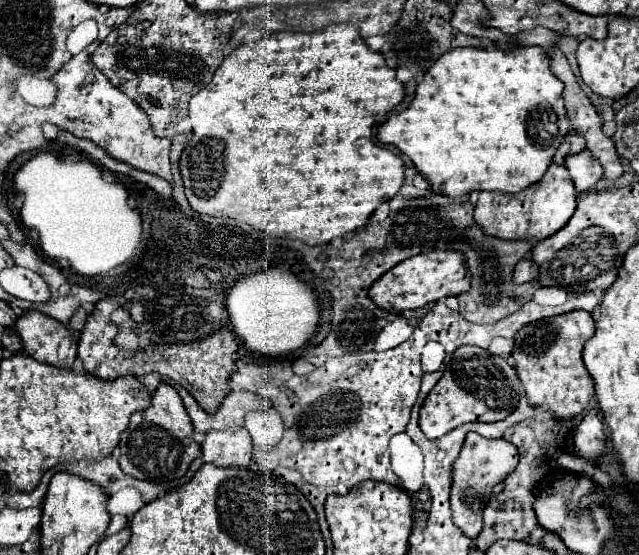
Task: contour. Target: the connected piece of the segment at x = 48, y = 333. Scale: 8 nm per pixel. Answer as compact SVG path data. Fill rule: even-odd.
M24 311L16 321L16 331L24 343L26 353L36 361L50 363L56 367L72 365L74 355L70 355L64 363L58 357L58 347L62 337L72 335L72 331L60 321L38 311Z

